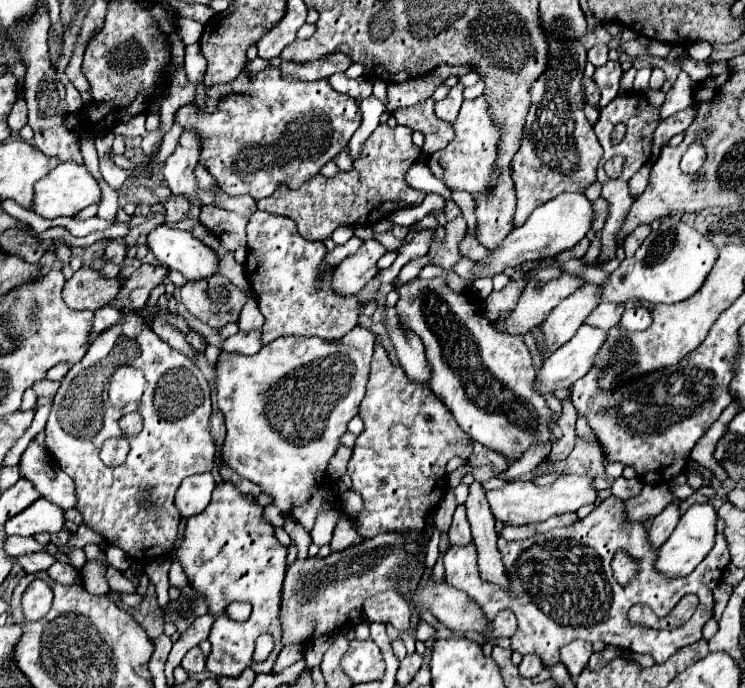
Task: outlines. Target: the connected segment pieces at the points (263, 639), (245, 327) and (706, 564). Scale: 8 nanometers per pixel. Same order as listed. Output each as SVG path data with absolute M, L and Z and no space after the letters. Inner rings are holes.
M263 634L256 640L253 660L255 662L264 661L273 649L273 639L269 634Z
M249 299L247 301L247 305L243 307L243 311L241 311L241 317L239 317L239 331L261 331L261 327L263 327L263 323L265 323L265 319L263 319L263 315L259 313L259 309L257 309L257 303L255 303L255 299Z
M613 495L571 527L553 529L519 543L499 541L499 551L503 555L507 575L511 577L509 591L501 591L499 587L489 585L479 577L477 553L473 545L451 547L445 553L445 579L455 589L469 593L469 597L483 607L489 621L505 607L513 609L519 623L517 631L513 633L513 651L519 651L521 655L535 653L547 665L557 663L559 649L575 639L589 643L605 641L621 649L647 653L655 659L655 663L665 663L681 647L701 639L701 627L713 617L711 591L721 583L723 571L729 565L727 541L723 533L717 533L713 549L691 575L673 581L667 581L663 575L659 577L653 567L655 549L651 549L647 543L647 531L641 523L627 525L627 521L623 521L623 501ZM617 551L625 551L629 557L641 563L641 571L627 585L619 585L611 571L611 561ZM687 593L695 593L699 597L699 607L693 617L679 629L655 631L637 627L627 619L627 611L635 603L649 605L657 617L665 617Z

